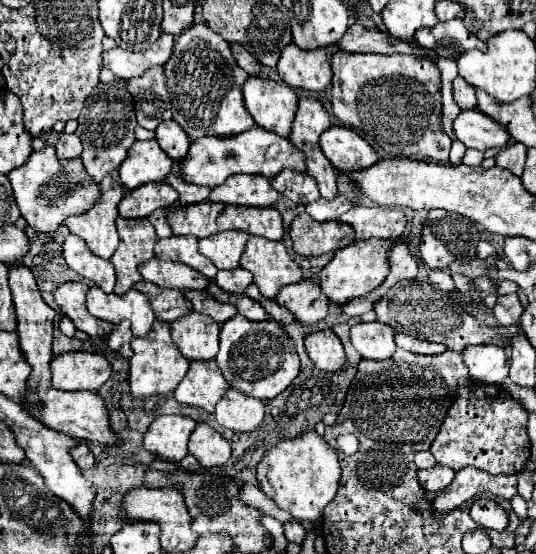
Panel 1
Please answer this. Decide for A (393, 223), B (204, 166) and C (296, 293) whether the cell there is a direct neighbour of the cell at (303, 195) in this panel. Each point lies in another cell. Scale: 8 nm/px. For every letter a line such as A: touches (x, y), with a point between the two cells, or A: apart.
A: apart
B: touches (288, 167)
C: apart

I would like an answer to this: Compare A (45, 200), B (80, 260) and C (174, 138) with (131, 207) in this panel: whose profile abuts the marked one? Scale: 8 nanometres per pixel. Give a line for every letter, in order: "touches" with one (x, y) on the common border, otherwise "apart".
A: apart
B: apart
C: apart

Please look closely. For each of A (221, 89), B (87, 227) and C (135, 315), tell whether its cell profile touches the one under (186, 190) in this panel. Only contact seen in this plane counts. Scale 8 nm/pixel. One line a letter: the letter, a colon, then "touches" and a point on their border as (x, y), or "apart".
A: apart
B: apart
C: apart

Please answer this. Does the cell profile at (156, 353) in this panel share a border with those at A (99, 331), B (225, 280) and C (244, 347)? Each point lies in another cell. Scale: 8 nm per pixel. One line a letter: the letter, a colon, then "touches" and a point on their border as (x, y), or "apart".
A: apart
B: apart
C: apart

